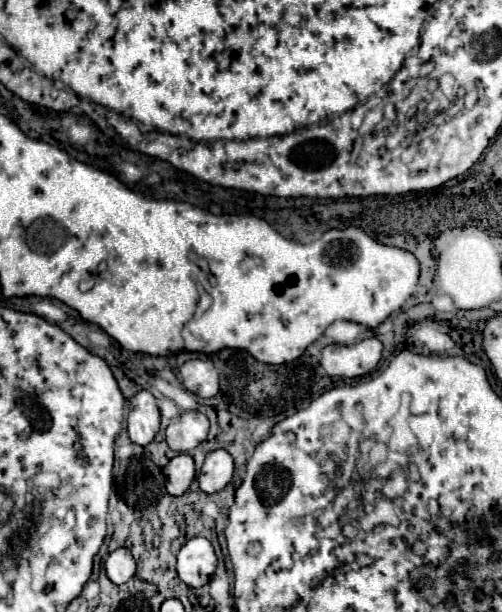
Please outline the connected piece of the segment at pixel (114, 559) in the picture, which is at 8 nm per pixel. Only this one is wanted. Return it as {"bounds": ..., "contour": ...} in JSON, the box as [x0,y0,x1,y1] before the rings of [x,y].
{"bounds":[106,548,136,584],"contour":[[[128,548],[114,550],[106,560],[106,574],[114,584],[124,584],[134,578],[136,574],[136,562]]]}

